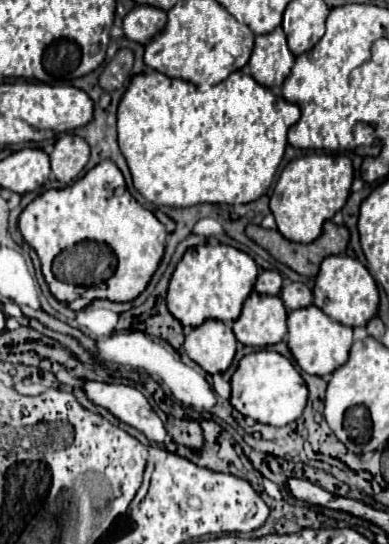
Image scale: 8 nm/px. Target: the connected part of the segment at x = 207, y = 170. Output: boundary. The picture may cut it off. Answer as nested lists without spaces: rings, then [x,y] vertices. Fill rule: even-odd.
[[[142,72],[142,74],[134,74],[130,80],[128,90],[124,92],[120,104],[118,104],[118,144],[120,150],[128,162],[132,180],[134,180],[134,188],[150,202],[154,204],[164,204],[164,206],[172,206],[172,208],[186,208],[186,206],[194,206],[194,204],[202,204],[202,202],[210,202],[210,204],[228,204],[228,206],[236,206],[236,204],[246,204],[252,202],[256,198],[260,198],[268,186],[274,180],[276,168],[284,156],[286,150],[286,132],[288,128],[298,122],[300,118],[300,110],[294,104],[288,104],[284,98],[278,98],[272,94],[272,90],[266,90],[266,86],[260,86],[258,82],[254,82],[252,76],[244,74],[244,72],[234,72],[230,74],[224,82],[212,86],[210,90],[198,90],[198,86],[194,86],[192,82],[180,80],[180,78],[170,78],[162,72]]]

